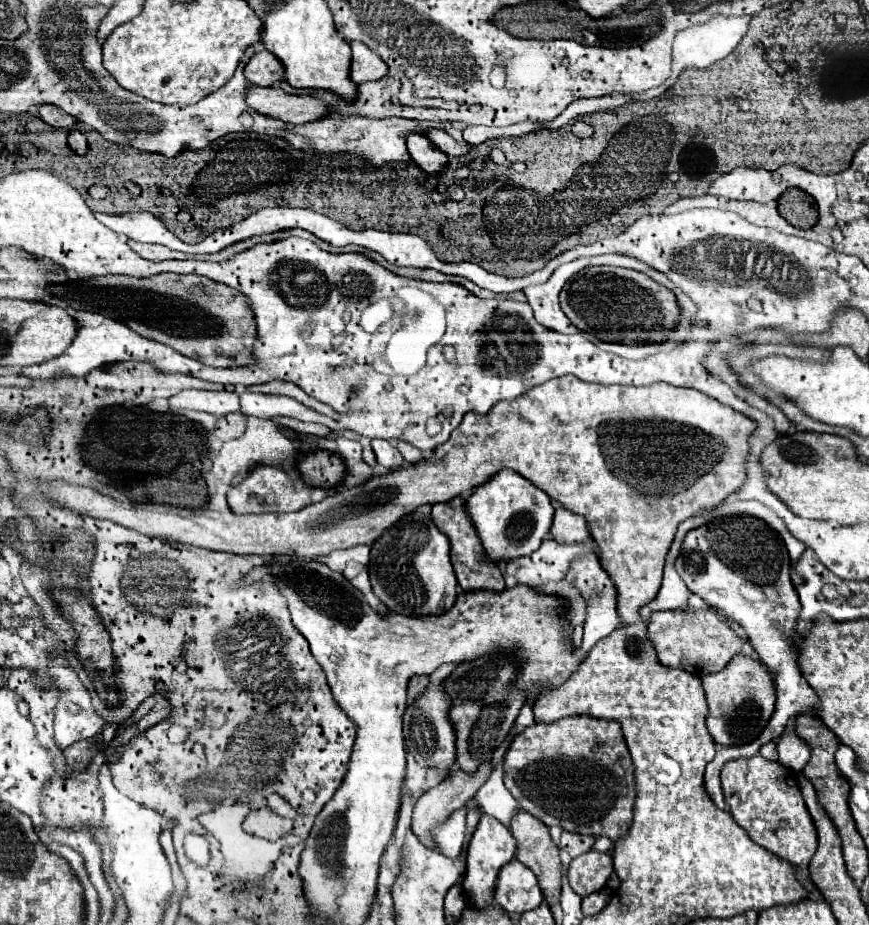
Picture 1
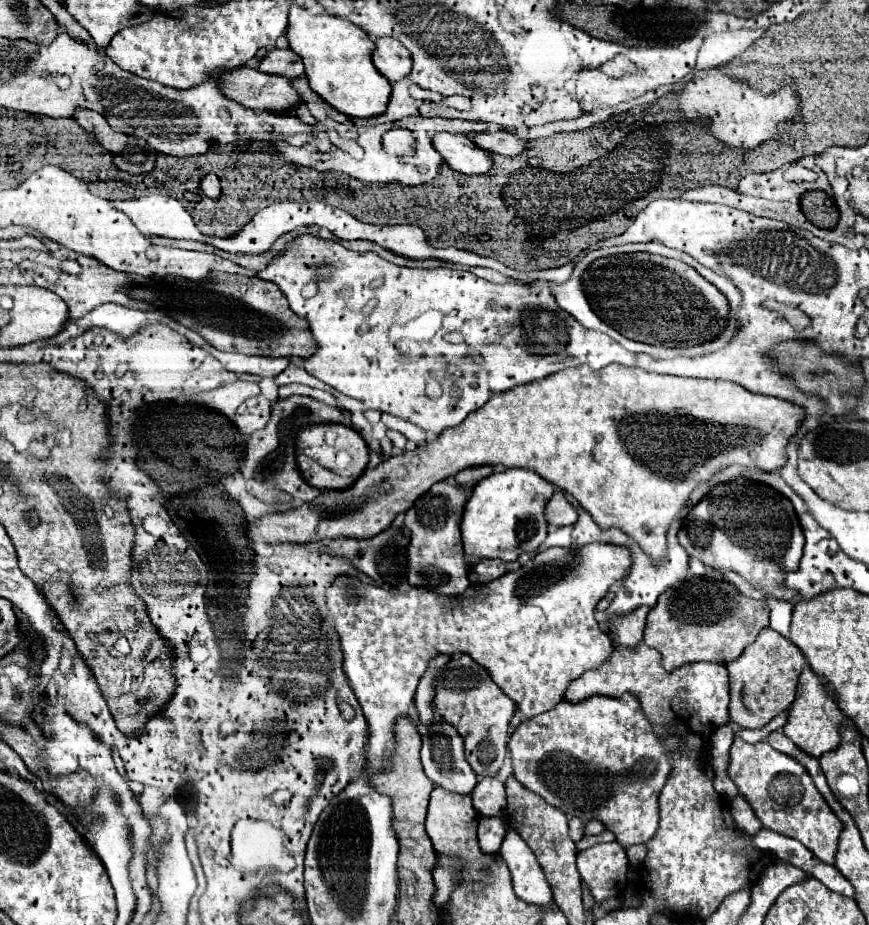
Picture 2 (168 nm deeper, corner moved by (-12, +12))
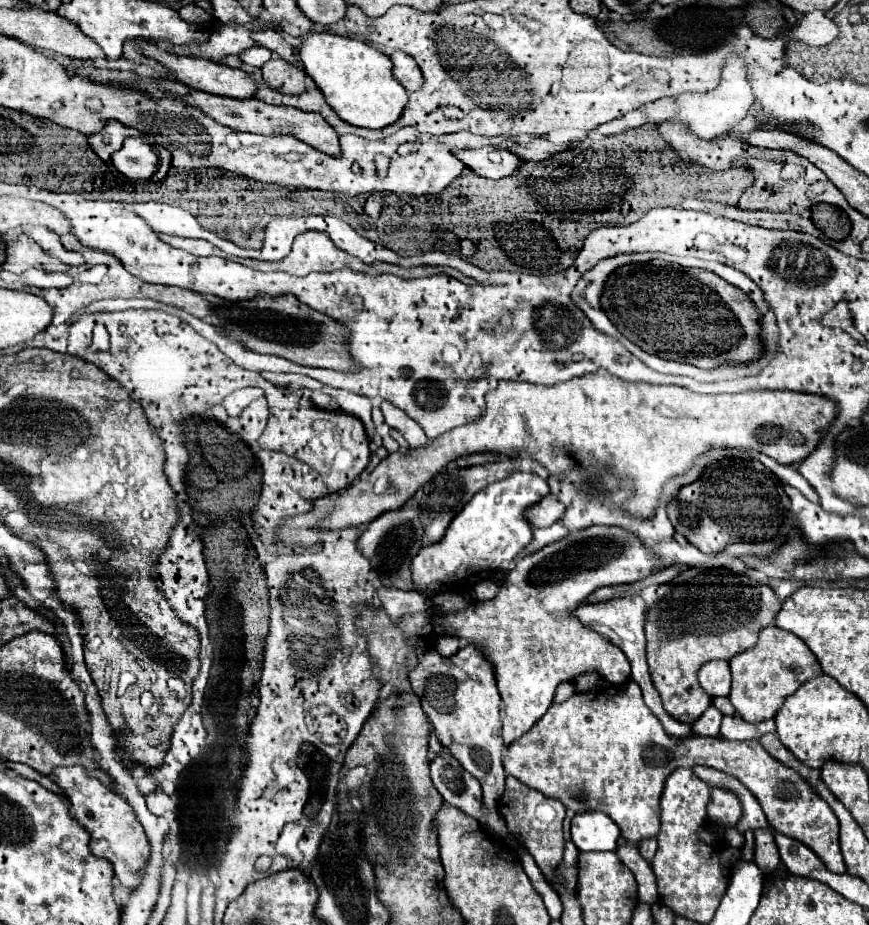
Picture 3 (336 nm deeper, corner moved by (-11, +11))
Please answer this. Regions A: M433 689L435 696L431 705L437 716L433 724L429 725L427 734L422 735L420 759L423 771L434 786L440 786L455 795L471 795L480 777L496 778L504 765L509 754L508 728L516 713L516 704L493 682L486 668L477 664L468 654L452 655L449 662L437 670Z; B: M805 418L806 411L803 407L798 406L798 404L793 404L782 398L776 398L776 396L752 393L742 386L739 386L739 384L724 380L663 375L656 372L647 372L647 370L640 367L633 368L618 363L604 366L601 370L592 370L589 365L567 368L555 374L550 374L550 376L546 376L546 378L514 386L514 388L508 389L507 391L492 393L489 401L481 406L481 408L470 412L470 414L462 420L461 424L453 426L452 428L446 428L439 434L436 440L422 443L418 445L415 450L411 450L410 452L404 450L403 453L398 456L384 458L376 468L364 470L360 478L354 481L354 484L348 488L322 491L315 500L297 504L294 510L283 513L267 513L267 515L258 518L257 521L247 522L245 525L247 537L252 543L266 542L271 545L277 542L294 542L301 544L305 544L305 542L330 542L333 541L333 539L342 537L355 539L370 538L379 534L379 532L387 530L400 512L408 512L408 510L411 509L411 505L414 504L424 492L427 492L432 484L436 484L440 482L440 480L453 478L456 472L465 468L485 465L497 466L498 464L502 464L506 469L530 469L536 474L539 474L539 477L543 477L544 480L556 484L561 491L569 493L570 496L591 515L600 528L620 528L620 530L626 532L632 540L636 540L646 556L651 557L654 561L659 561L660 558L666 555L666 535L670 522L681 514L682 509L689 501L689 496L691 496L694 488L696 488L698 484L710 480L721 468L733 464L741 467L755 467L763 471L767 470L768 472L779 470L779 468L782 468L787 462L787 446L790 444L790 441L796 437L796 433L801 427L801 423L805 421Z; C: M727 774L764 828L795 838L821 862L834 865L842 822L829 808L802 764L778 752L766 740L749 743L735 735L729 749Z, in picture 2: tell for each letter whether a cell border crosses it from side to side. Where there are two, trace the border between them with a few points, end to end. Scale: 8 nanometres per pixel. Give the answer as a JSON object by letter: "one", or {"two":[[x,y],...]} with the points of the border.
{"A":{"two":[[437,716],[446,721],[462,739],[464,757],[478,778]]},"B":"one","C":"one"}

